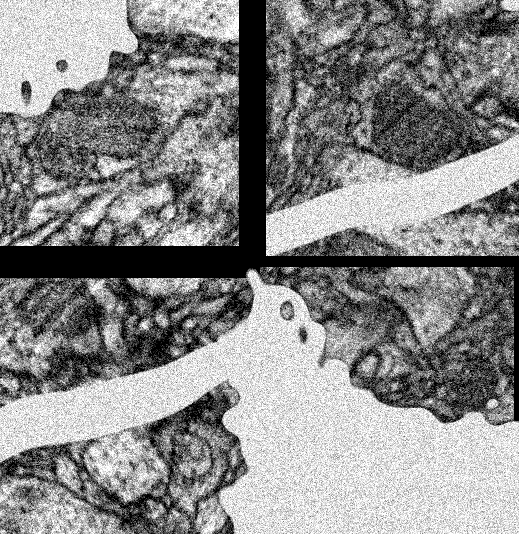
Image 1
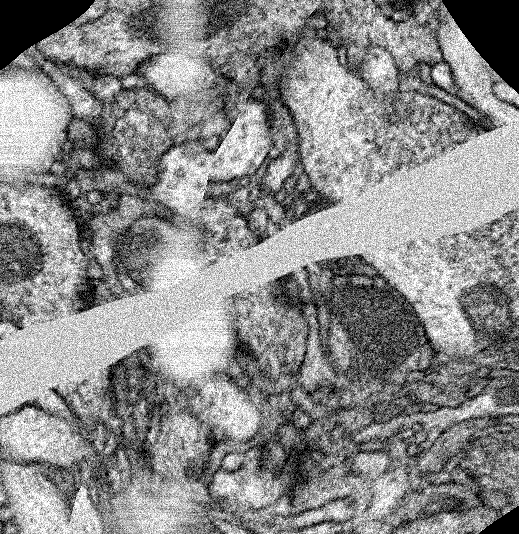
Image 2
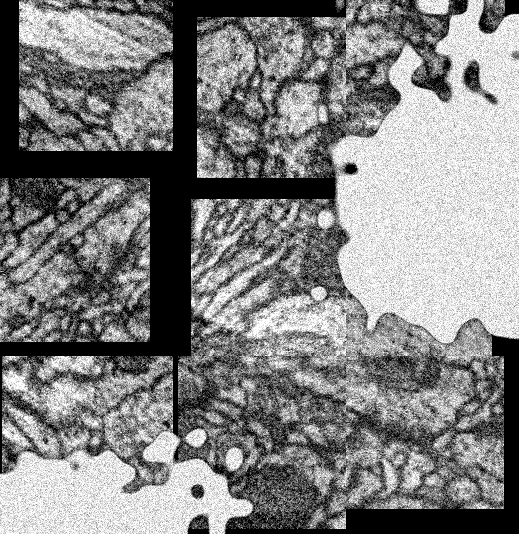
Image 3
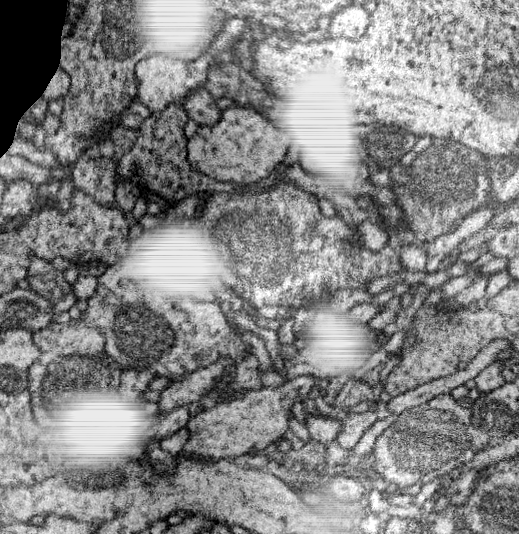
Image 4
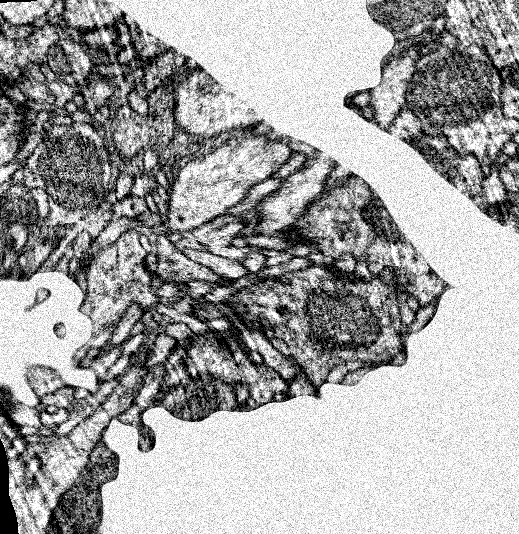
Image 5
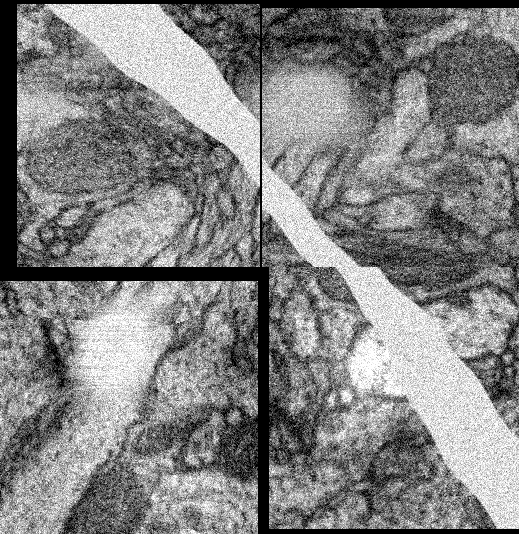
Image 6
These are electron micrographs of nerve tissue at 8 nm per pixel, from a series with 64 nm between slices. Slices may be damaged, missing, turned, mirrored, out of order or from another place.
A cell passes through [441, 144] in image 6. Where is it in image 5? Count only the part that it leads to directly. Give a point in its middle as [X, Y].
[407, 127]

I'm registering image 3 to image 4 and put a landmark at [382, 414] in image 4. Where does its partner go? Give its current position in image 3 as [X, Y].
[324, 520]

